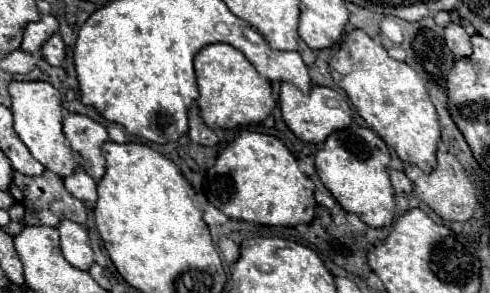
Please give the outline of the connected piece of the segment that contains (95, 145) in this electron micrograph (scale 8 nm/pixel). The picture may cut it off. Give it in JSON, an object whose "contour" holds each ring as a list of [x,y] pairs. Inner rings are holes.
{"contour":[[[67,114],[63,120],[63,132],[71,142],[73,156],[79,166],[97,182],[105,174],[105,158],[101,146],[109,140],[105,126],[85,114]]]}

